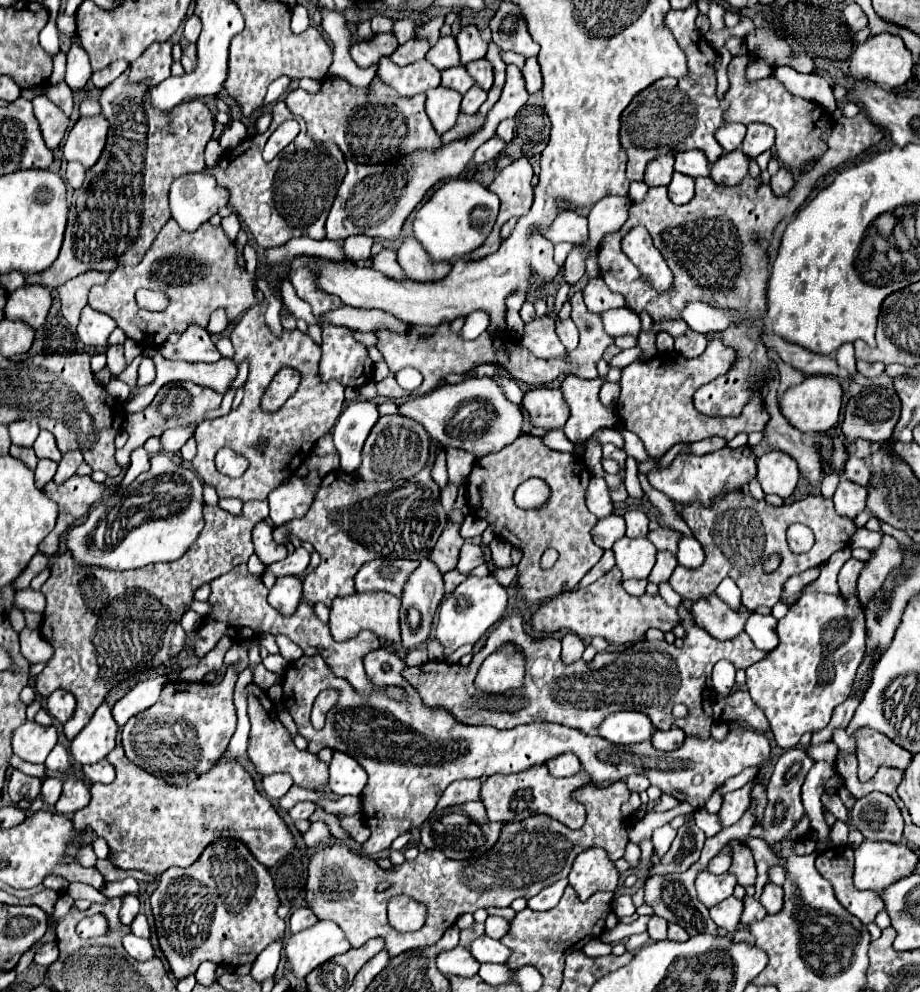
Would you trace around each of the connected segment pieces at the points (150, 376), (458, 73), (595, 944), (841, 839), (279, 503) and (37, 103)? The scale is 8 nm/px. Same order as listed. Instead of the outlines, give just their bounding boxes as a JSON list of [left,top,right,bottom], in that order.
[[137,357,156,387],[441,65,473,95],[583,939,611,957],[829,821,847,847],[269,477,321,525],[31,95,69,149]]

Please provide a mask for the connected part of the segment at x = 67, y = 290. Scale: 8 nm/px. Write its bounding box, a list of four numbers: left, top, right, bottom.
[57,271,109,325]

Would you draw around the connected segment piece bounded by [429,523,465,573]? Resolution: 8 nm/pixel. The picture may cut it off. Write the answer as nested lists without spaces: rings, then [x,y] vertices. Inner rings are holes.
[[[449,523],[447,529],[441,533],[435,549],[429,555],[429,559],[439,567],[441,573],[447,573],[457,565],[459,551],[465,543],[465,539],[459,535],[459,527],[461,527],[459,523]]]

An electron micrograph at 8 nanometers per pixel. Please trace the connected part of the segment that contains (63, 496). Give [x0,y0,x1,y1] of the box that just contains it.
[39,475,107,557]

